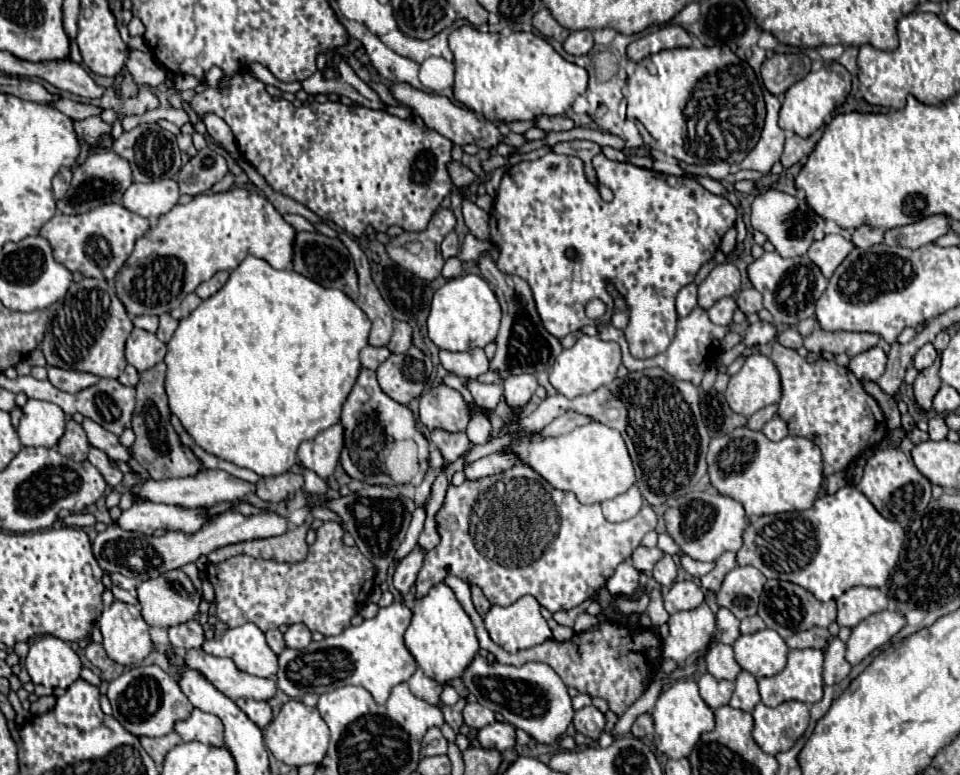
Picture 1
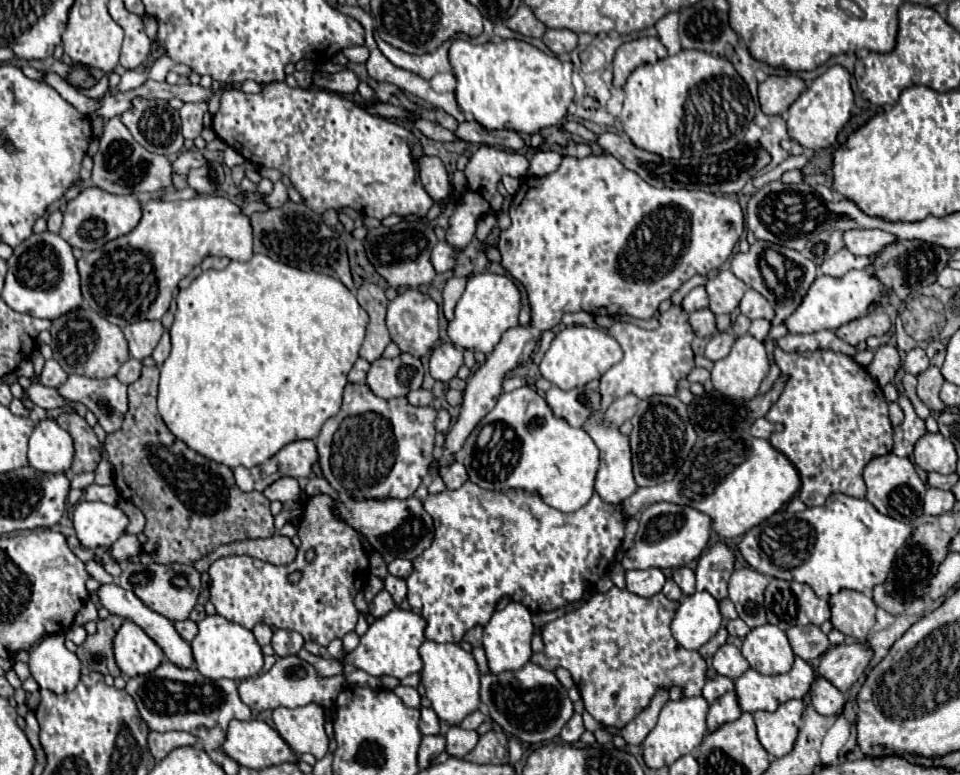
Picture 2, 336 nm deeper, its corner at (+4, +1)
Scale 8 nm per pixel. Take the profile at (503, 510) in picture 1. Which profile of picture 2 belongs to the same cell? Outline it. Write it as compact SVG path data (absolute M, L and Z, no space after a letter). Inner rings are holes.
M467 481L463 487L459 487L459 489L455 489L455 491L443 491L443 493L439 493L439 495L429 495L429 497L425 499L425 503L423 503L425 509L427 509L427 513L429 513L429 515L433 517L433 521L435 521L435 541L433 541L433 545L431 545L427 551L423 551L423 553L413 561L413 573L411 573L409 579L407 579L407 601L409 601L409 605L411 605L411 611L413 611L413 613L419 613L419 615L427 621L427 631L425 631L425 635L427 635L429 641L435 641L435 643L459 643L467 629L471 629L471 627L475 627L475 625L485 625L485 623L491 619L491 615L493 615L493 611L495 611L495 603L497 603L499 599L503 599L503 597L509 597L511 601L523 603L529 611L553 611L553 609L557 609L557 607L563 607L563 605L569 603L569 601L581 599L583 593L591 587L591 573L593 573L593 581L597 581L597 579L605 573L605 569L615 561L615 553L617 553L617 549L619 549L619 545L621 545L621 541L623 541L623 533L625 533L625 513L623 513L623 509L621 509L619 505L603 503L603 501L599 499L599 495L593 495L593 497L589 499L589 503L587 503L585 507L577 509L575 513L561 513L561 511L555 511L555 509L551 509L549 505L545 505L539 495L517 489L517 491L515 491L515 497L509 497L509 499L515 501L515 507L495 509L495 511L497 511L497 517L491 517L489 511L485 511L485 507L483 507L483 503L481 503L481 495L483 495L483 489L479 489L475 483ZM517 501L521 501L521 505L517 505ZM523 503L527 503L527 505L531 507L531 513L529 513L527 509L523 509ZM553 547L555 547L555 551L553 551ZM505 581L507 581L507 585L505 585Z

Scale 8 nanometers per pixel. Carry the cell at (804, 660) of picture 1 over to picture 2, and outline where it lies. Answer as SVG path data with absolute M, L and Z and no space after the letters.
M795 657L791 671L783 673L783 675L761 675L755 669L747 669L735 681L735 693L737 693L737 701L739 701L741 711L747 711L747 713L775 711L777 705L781 705L789 699L803 699L803 695L809 693L813 681L815 681L815 671L801 657Z

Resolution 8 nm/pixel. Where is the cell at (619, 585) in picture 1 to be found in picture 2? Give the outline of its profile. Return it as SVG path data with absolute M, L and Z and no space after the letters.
M659 569L627 571L627 591L639 597L653 597L663 589L665 573Z

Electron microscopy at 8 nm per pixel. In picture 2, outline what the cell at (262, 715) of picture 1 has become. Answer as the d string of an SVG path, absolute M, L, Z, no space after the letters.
M163 661L149 675L137 675L129 679L125 691L135 699L139 713L151 727L151 731L187 731L195 735L197 729L227 729L227 723L231 719L251 719L251 709L239 697L237 681L213 681L203 677L195 667L183 669L175 667L171 661Z

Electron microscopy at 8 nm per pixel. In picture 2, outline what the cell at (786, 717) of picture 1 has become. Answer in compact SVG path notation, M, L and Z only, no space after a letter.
M789 699L779 705L777 711L757 711L753 713L757 725L757 737L767 753L775 757L783 757L793 749L793 743L799 733L803 715L803 701Z

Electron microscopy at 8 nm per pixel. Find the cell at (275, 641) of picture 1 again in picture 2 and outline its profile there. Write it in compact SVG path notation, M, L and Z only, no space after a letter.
M259 623L259 625L253 627L253 635L255 635L257 643L263 647L263 645L269 645L269 643L271 643L271 635L273 635L273 631L271 631L269 625Z

